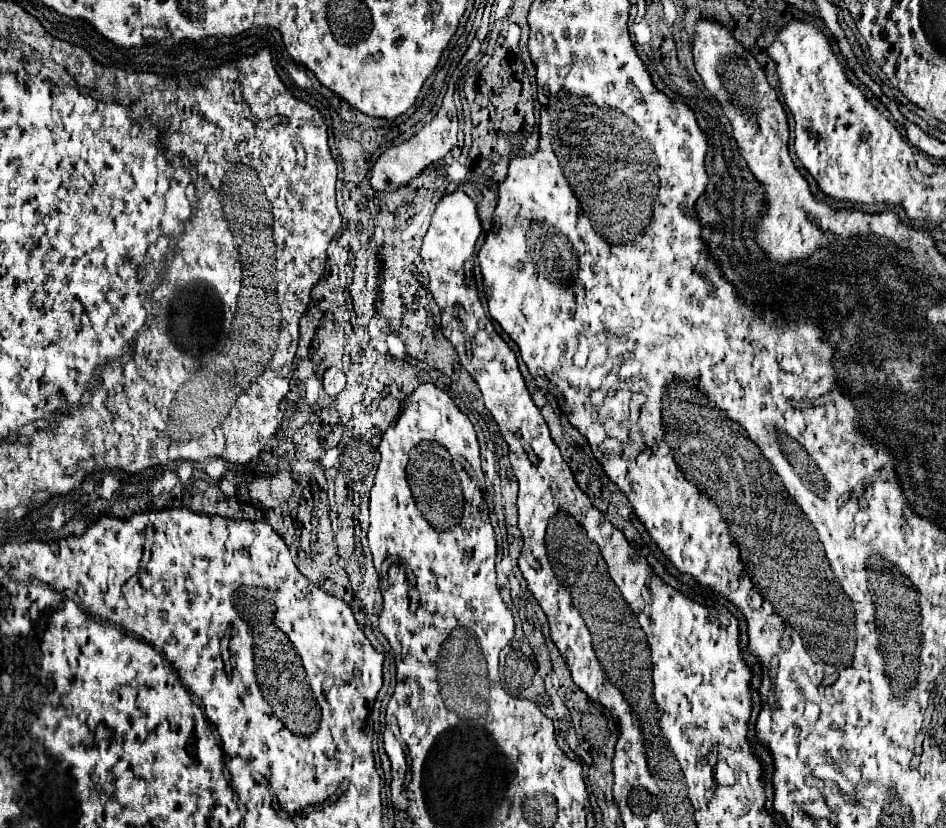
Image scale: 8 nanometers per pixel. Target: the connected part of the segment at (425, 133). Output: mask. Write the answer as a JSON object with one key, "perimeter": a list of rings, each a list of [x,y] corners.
{"perimeter":[[[449,82],[448,89],[444,96],[442,107],[438,109],[436,117],[420,129],[420,133],[400,145],[394,145],[386,149],[376,165],[370,171],[370,183],[376,191],[396,191],[400,185],[406,185],[410,179],[414,179],[422,169],[428,165],[440,161],[457,143],[458,117],[456,117],[456,106],[454,104],[454,92],[456,82]]]}

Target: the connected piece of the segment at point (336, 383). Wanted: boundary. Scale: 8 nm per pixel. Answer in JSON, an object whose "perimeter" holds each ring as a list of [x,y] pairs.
{"perimeter":[[[328,367],[328,369],[324,371],[322,385],[324,385],[324,391],[326,391],[330,397],[338,395],[338,393],[344,389],[344,385],[346,385],[346,375],[344,375],[344,371],[338,369],[338,367]]]}

